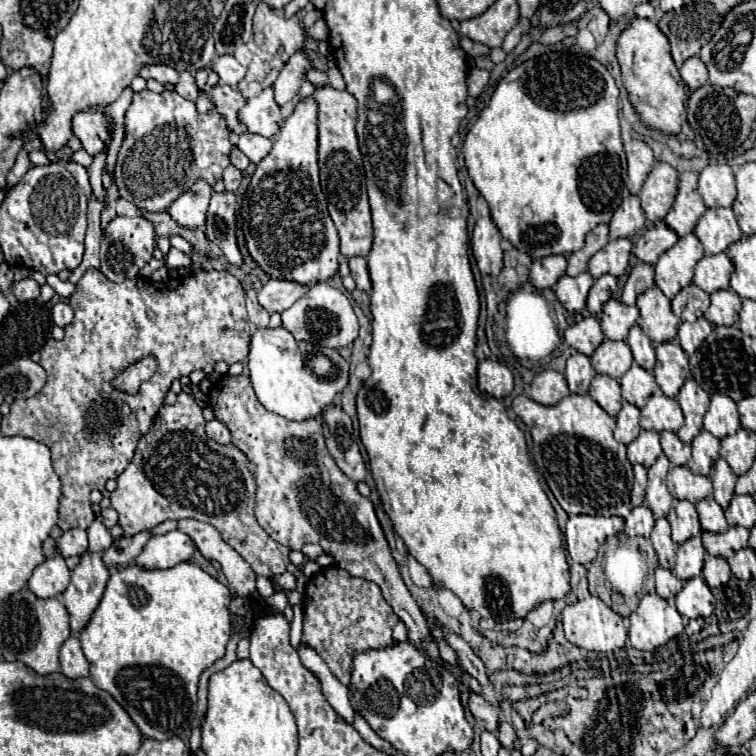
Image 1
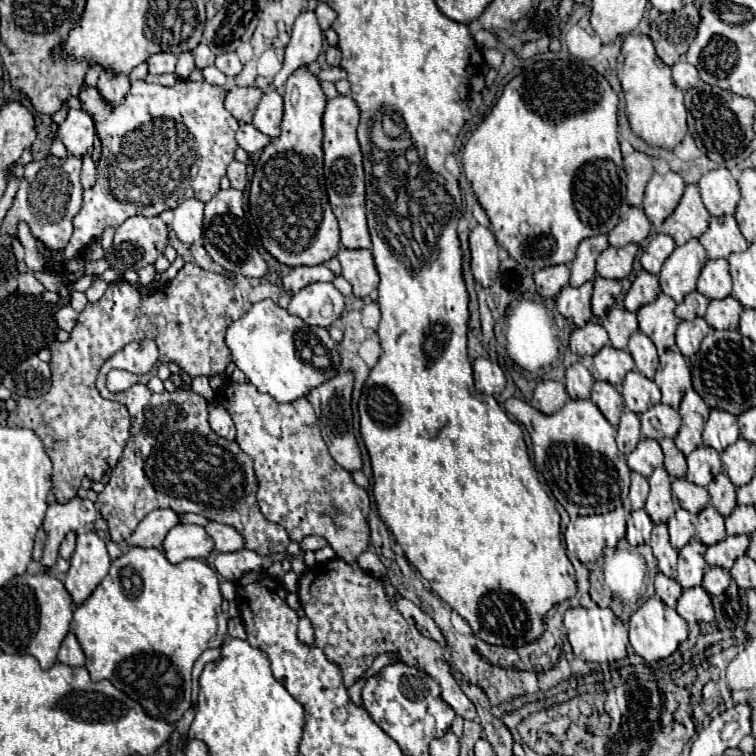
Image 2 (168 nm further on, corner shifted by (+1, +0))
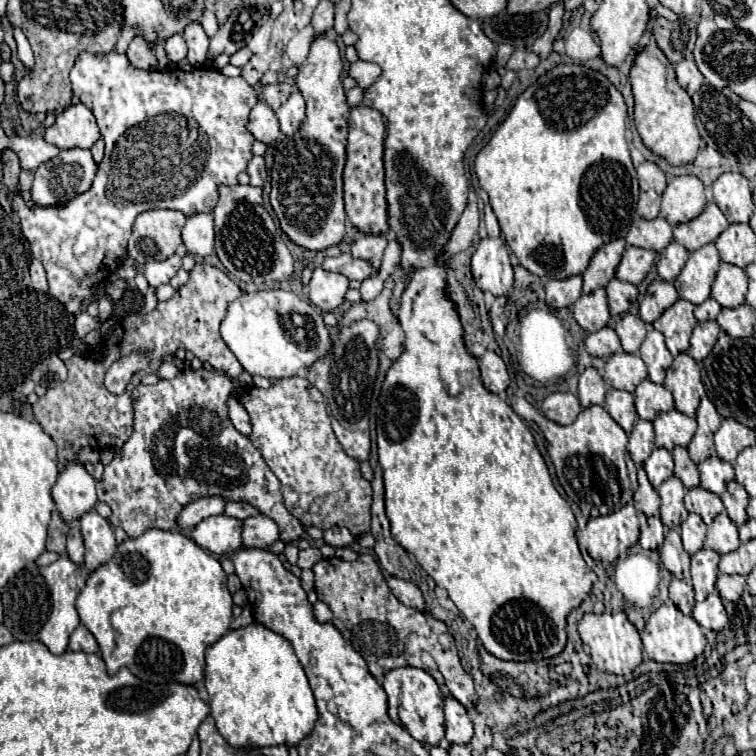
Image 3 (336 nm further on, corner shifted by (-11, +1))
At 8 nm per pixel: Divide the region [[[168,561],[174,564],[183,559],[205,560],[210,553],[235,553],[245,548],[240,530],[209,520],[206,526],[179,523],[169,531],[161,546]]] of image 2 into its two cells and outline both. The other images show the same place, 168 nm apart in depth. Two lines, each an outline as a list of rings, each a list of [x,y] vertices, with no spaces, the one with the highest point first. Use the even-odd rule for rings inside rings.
[[[209,520],[205,529],[215,544],[215,553],[235,553],[245,548],[242,533],[230,525]]]
[[[184,522],[169,531],[161,548],[166,552],[168,561],[174,564],[187,558],[205,560],[210,553],[215,553],[215,544],[206,532],[205,526]]]

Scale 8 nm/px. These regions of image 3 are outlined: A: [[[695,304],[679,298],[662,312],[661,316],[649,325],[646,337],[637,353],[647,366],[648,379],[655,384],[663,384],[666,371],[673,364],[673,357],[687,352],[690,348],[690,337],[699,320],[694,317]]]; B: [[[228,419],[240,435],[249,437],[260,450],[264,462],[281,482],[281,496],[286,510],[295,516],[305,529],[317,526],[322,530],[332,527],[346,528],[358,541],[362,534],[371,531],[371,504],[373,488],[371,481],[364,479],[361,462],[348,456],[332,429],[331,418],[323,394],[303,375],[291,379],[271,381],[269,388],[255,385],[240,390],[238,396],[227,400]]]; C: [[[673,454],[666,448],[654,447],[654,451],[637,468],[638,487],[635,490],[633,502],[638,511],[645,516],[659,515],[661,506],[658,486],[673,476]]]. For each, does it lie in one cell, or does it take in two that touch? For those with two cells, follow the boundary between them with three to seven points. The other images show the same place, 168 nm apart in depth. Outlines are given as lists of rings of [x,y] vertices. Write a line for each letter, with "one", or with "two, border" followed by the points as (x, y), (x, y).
A: two, border (651, 324), (664, 336), (665, 346), (673, 356)
B: two, border (238, 396), (239, 402), (247, 413), (251, 425), (249, 436)
C: two, border (643, 465), (647, 479), (656, 489)

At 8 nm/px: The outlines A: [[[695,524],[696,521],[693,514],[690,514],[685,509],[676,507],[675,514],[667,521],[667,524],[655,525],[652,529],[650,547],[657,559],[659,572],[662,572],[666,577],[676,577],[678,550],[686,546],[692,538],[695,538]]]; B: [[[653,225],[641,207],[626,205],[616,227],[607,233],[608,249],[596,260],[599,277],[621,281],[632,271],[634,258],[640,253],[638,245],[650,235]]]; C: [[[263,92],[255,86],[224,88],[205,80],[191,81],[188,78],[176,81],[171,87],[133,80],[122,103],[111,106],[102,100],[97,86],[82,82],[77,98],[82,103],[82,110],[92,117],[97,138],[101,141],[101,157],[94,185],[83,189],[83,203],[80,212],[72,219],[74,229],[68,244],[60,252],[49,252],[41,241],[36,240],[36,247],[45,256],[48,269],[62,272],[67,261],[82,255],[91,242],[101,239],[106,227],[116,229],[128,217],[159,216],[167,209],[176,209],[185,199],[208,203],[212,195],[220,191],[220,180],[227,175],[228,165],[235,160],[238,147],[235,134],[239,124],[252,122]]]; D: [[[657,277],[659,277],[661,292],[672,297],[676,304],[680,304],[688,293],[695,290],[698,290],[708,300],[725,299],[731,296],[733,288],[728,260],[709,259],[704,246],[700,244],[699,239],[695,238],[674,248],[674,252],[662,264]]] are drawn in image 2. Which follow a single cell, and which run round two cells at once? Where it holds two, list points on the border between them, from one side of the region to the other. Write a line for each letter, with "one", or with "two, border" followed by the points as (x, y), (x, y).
A: two, border (667, 524), (668, 539), (670, 544), (677, 550)
B: two, border (637, 245), (629, 243), (619, 247), (609, 246)
C: two, border (228, 87), (223, 104), (240, 122)
D: two, border (709, 259), (699, 272), (696, 281), (697, 289)

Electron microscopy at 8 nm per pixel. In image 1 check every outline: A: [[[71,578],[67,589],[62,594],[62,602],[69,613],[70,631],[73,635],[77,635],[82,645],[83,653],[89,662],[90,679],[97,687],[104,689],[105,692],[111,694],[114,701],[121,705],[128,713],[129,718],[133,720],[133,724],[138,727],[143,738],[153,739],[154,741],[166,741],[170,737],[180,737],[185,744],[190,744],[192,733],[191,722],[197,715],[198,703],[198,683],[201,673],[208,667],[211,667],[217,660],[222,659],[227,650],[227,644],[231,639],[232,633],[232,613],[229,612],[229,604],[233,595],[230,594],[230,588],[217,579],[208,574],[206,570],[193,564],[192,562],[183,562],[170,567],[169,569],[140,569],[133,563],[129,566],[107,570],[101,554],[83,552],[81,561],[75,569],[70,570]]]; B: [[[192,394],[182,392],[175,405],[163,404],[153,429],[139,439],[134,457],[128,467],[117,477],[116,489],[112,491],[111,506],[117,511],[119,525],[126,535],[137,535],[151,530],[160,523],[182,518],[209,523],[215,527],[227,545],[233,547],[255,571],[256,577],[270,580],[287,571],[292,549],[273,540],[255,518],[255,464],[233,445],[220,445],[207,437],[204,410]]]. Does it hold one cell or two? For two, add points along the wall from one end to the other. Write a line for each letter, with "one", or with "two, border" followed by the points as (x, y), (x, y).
A: two, border (111, 571), (100, 600), (77, 635)
B: one

